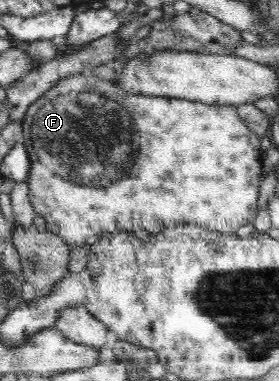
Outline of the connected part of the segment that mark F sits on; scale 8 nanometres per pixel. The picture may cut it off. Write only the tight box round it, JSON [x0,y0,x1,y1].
[20,73,263,254]

